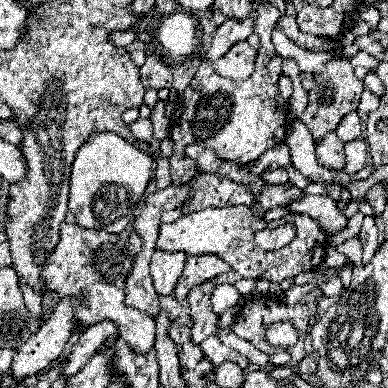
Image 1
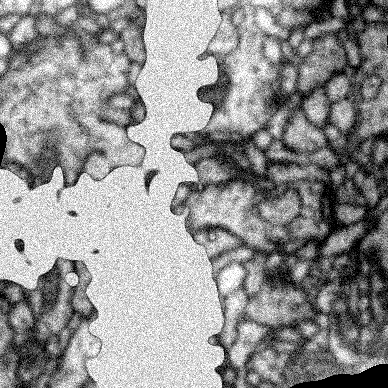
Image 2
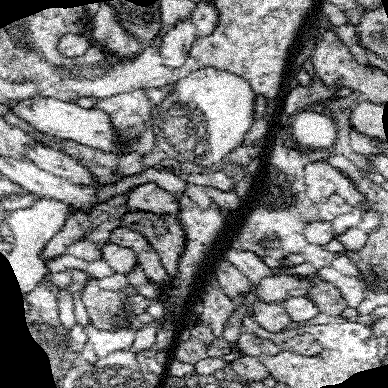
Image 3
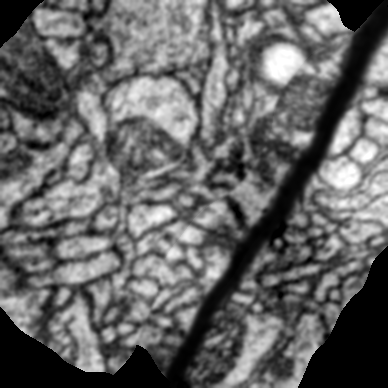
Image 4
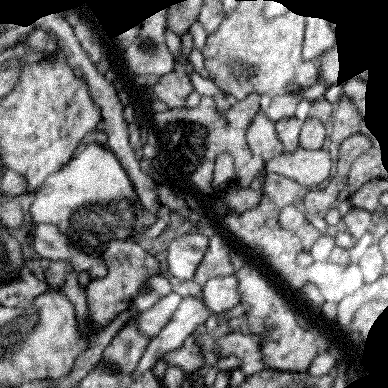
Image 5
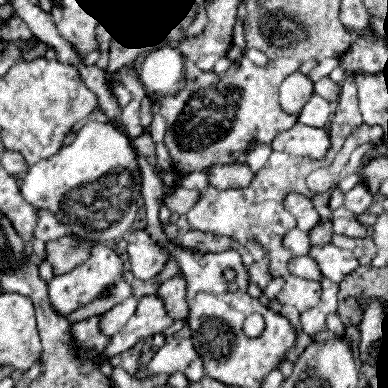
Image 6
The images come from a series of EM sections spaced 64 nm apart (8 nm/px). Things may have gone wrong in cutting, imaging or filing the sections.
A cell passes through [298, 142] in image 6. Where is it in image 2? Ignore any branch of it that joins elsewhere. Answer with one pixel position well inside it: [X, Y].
[342, 114]

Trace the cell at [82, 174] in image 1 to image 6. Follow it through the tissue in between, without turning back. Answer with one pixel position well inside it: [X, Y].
[93, 185]

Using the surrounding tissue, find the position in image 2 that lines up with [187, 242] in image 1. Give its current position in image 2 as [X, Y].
[190, 225]

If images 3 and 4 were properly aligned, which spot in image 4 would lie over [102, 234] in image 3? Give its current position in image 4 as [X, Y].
[126, 280]

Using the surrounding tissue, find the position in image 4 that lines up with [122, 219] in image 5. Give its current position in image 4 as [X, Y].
[165, 151]

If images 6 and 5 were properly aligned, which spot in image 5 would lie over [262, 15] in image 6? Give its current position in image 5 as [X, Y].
[224, 53]

